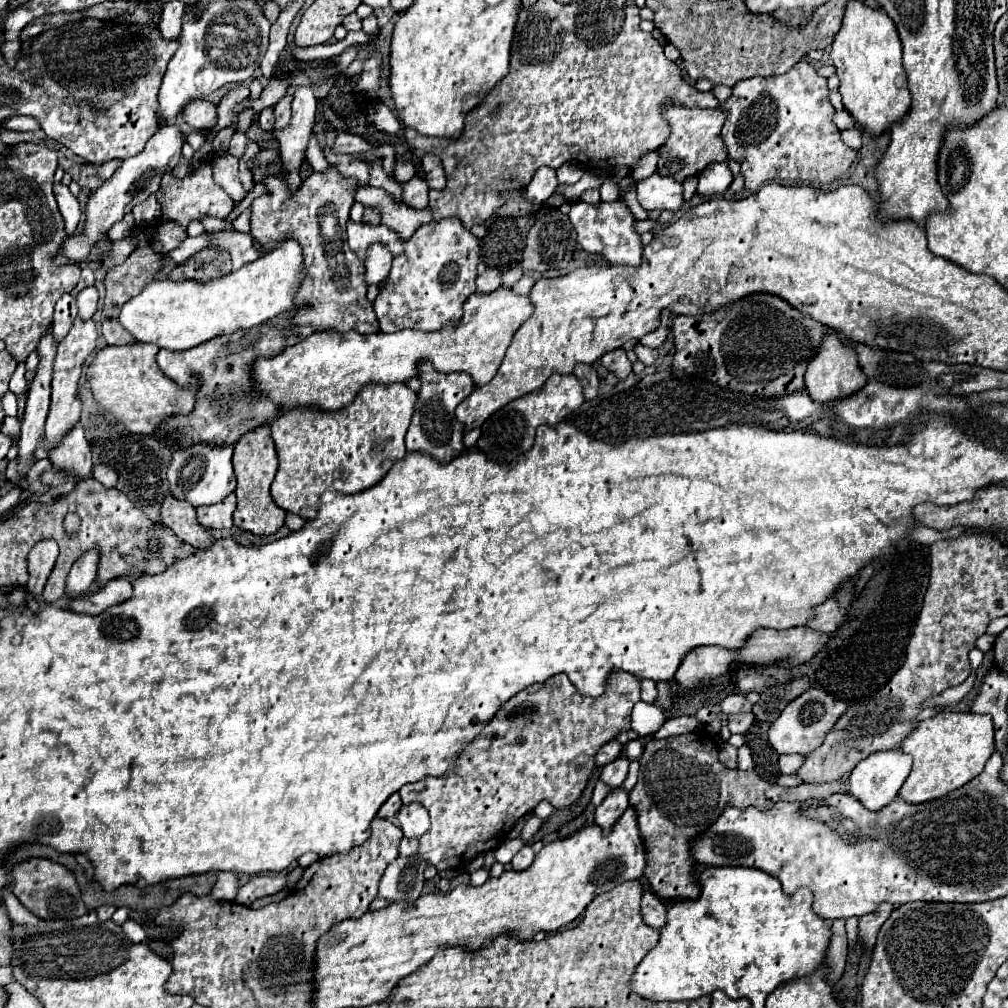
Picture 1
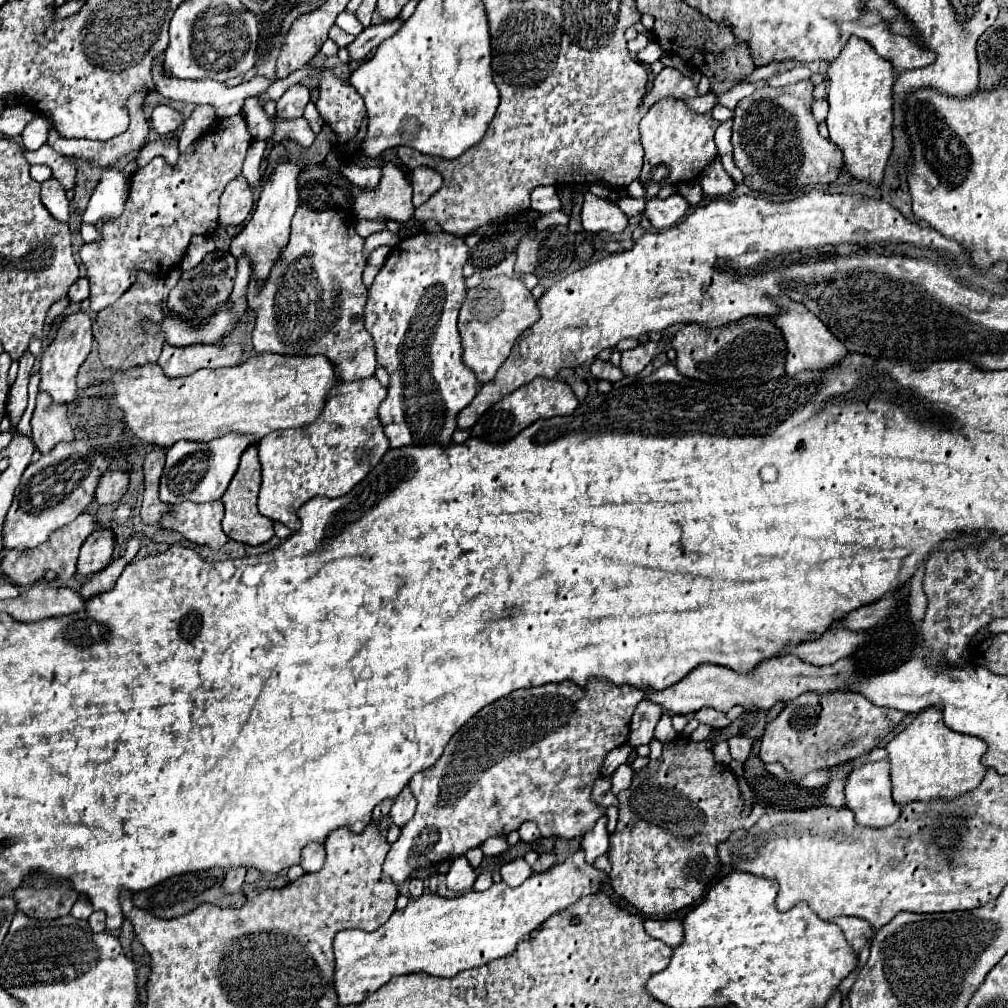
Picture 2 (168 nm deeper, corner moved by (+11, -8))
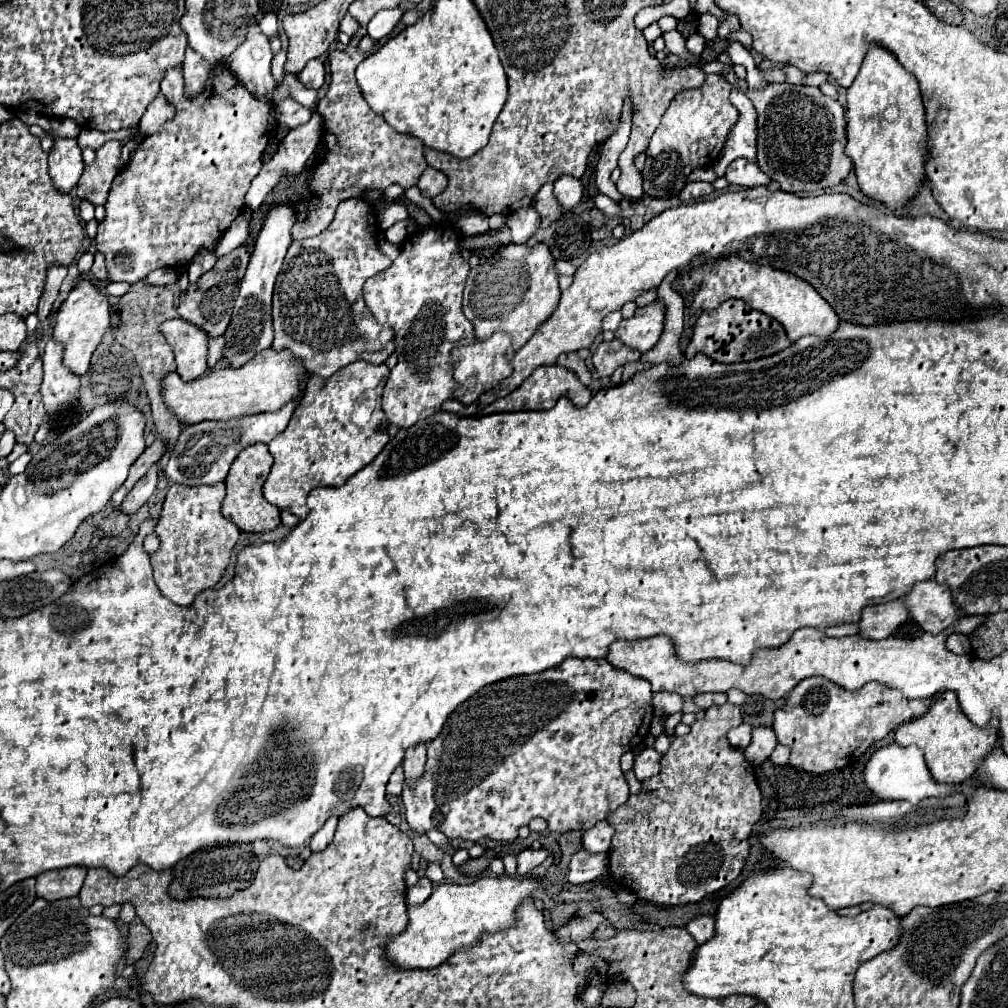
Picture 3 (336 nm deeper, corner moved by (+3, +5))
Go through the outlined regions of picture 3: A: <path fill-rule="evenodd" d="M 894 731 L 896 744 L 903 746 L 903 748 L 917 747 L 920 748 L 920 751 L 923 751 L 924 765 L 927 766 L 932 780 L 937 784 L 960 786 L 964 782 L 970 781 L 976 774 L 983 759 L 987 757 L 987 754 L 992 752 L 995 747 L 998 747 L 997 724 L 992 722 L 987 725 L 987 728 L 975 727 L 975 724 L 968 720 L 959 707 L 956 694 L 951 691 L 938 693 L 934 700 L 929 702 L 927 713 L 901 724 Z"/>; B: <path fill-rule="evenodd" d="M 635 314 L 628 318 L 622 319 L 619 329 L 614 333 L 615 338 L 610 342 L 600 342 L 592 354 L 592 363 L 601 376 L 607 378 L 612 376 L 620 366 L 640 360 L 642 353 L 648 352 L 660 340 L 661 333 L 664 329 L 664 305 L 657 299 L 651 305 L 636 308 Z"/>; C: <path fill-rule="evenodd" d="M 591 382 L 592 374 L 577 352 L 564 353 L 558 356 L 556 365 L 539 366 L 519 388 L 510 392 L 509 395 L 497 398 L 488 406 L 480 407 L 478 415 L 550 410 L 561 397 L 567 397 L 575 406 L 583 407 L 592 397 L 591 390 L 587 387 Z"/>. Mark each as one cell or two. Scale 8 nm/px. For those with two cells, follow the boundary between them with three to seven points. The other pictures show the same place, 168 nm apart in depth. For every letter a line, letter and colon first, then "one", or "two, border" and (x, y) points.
A: one
B: two, border (615, 337), (628, 346), (641, 353)
C: two, border (556, 365), (567, 367), (586, 386)

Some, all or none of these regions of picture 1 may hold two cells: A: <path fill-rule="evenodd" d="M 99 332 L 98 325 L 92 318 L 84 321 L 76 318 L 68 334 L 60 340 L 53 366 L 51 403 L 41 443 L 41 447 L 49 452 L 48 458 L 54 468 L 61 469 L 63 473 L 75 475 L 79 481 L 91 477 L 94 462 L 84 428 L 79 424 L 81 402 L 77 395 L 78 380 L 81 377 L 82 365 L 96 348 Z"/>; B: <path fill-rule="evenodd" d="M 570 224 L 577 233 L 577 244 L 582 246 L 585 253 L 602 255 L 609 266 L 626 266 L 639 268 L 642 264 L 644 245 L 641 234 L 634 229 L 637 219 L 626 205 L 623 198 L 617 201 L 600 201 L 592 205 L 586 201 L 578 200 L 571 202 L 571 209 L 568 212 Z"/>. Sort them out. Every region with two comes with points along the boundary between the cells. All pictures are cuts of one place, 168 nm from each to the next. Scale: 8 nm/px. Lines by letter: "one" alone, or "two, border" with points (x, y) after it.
A: two, border (78, 424), (64, 438), (48, 451)
B: one

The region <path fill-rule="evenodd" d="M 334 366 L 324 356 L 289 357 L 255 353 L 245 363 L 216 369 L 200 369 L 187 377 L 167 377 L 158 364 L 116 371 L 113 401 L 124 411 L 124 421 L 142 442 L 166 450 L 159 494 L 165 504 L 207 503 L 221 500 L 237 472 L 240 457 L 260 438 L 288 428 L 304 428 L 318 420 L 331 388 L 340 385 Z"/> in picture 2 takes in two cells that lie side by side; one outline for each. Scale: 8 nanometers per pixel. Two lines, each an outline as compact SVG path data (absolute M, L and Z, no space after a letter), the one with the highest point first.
M255 353L245 363L216 369L200 369L187 377L167 377L158 364L116 371L113 401L124 411L124 421L142 442L169 449L178 441L209 442L227 433L266 437L271 432L304 428L318 420L331 388L340 385L334 366L324 356L289 357L275 353Z
M227 433L209 442L181 440L166 450L166 462L160 477L159 494L165 504L183 502L207 503L221 500L231 479L237 472L240 457L251 446L259 444L259 437Z

